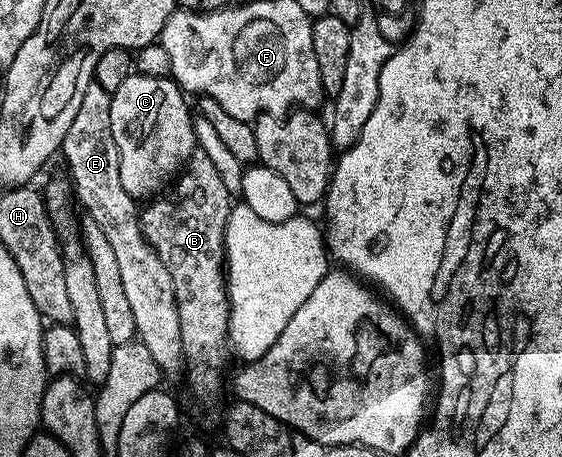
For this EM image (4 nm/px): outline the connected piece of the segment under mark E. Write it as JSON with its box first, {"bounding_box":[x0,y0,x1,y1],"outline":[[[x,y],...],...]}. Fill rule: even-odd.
{"bounding_box":[60,82,187,378],"outline":[[[97,82],[87,84],[83,104],[79,104],[79,112],[75,112],[71,128],[67,128],[60,153],[65,154],[65,162],[69,165],[67,177],[76,201],[81,201],[82,208],[89,213],[88,221],[102,230],[119,263],[119,277],[131,316],[135,316],[137,338],[147,348],[162,375],[177,378],[181,374],[182,377],[187,363],[181,347],[175,288],[167,268],[163,268],[163,260],[159,260],[155,248],[151,248],[143,236],[138,199],[123,189],[119,176],[119,148],[115,148],[115,136],[111,136],[111,95],[103,92]]]}

